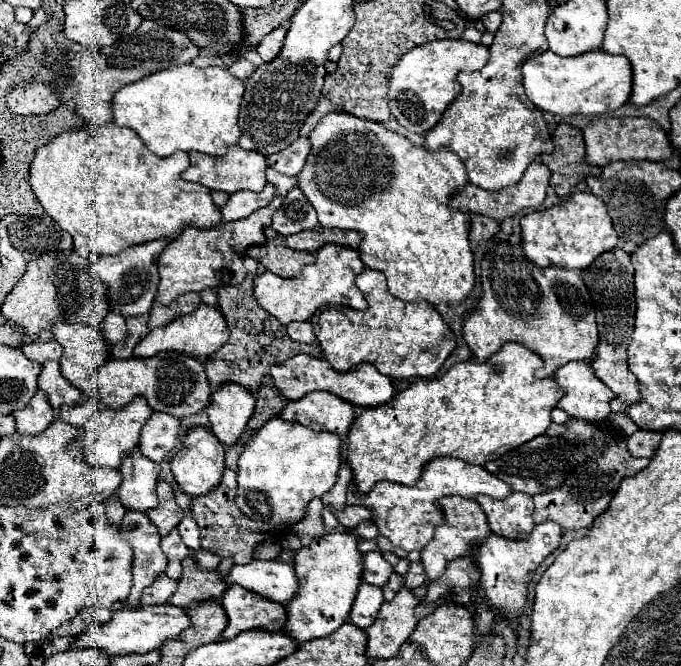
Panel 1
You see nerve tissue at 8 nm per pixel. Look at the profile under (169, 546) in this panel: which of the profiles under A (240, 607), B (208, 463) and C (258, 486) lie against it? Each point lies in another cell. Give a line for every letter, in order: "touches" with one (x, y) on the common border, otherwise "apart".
A: apart
B: apart
C: apart

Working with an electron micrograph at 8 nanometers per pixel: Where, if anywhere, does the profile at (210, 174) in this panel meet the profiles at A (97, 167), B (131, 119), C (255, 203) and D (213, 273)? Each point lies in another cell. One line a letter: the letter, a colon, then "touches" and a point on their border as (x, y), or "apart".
A: touches (189, 180)
B: touches (211, 154)
C: touches (249, 190)
D: touches (265, 174)

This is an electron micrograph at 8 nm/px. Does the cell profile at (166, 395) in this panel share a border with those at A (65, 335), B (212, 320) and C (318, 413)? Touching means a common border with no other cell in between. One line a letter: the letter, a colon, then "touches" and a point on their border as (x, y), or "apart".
A: touches (103, 364)
B: touches (171, 350)
C: apart

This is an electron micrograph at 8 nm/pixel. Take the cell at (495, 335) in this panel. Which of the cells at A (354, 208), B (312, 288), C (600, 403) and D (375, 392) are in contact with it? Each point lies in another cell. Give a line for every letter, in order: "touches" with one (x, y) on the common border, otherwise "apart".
A: touches (473, 255)
B: apart
C: touches (569, 362)
D: apart

